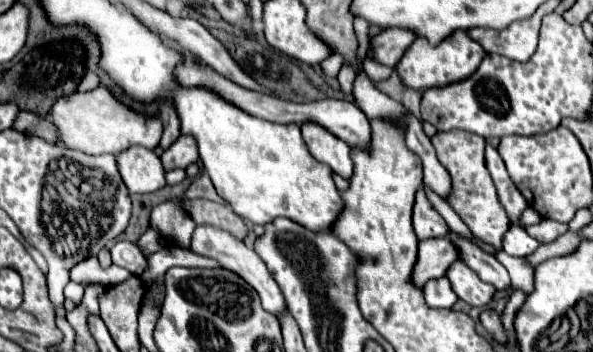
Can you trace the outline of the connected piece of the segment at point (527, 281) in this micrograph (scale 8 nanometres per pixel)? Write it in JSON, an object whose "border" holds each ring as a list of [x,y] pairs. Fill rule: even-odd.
{"border":[[[502,249],[496,251],[496,257],[502,261],[502,265],[508,269],[510,277],[512,277],[512,287],[522,289],[526,293],[532,291],[534,285],[534,269],[526,263],[526,259],[518,259],[518,257],[510,257],[508,253],[504,253]]]}

